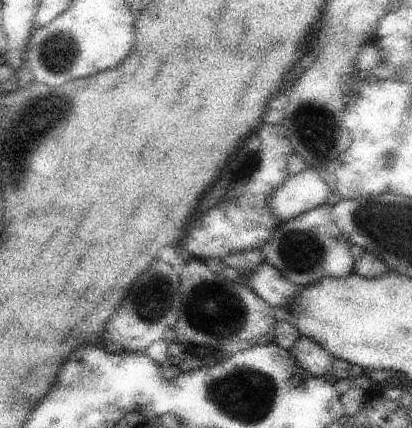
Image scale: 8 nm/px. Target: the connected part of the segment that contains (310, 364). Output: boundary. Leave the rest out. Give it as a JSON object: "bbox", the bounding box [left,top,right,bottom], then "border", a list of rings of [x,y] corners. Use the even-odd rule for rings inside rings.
{"bbox":[291,336,334,376],"border":[[[301,336],[291,353],[298,364],[312,376],[324,376],[332,370],[334,358],[311,338]]]}

